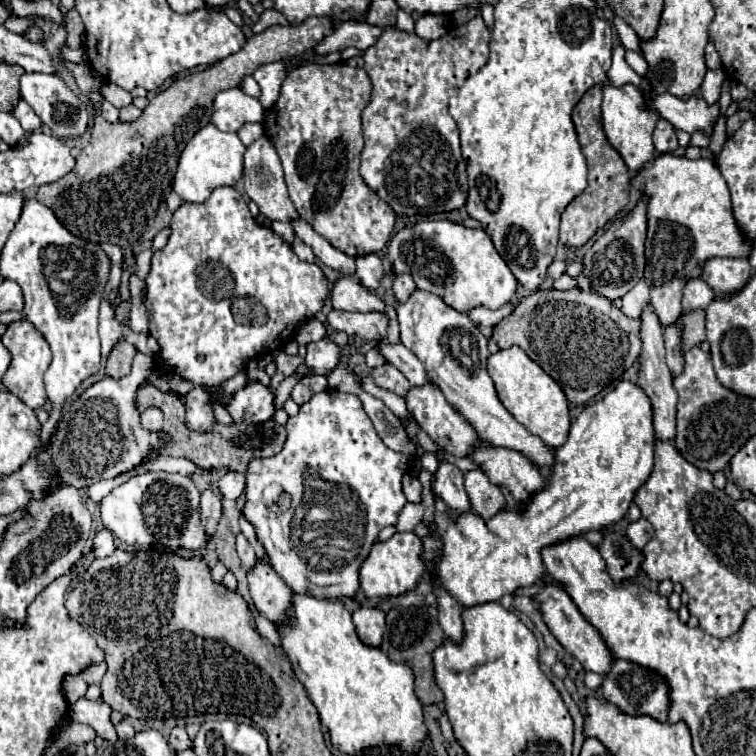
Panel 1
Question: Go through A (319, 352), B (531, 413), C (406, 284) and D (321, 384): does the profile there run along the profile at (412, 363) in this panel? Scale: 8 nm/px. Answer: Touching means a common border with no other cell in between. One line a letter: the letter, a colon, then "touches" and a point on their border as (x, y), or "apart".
A: apart
B: apart
C: apart
D: apart

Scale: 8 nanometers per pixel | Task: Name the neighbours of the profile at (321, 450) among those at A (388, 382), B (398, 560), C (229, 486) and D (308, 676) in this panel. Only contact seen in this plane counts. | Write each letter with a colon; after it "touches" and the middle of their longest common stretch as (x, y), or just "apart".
A: apart
B: touches (360, 567)
C: touches (245, 483)
D: touches (315, 596)

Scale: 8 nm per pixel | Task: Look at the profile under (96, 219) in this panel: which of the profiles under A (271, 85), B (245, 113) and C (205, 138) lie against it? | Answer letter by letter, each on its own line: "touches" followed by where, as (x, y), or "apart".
A: touches (271, 62)
B: touches (215, 98)
C: touches (181, 153)

